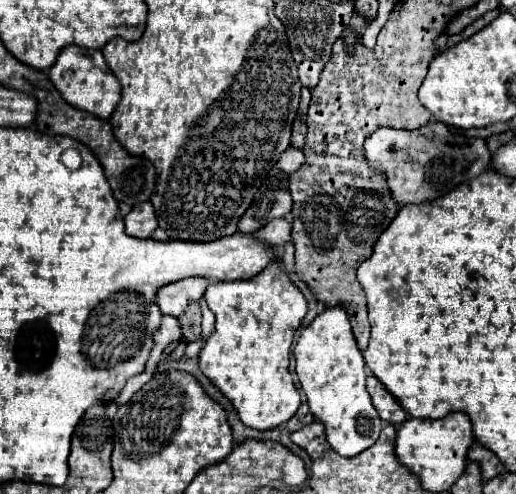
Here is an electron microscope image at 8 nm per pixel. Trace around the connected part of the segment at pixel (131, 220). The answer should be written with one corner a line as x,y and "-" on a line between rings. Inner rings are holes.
146,201
146,203
134,205
132,211
124,217
124,225
126,225
126,233
132,237
140,237
140,239
150,237
158,227
158,219
152,203

